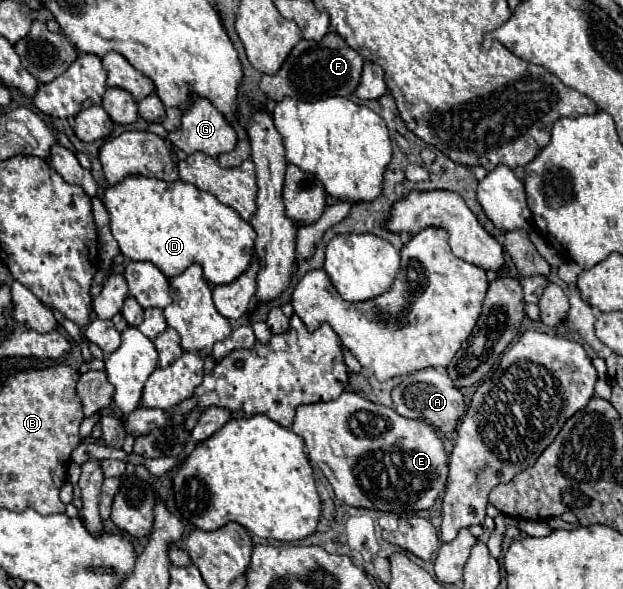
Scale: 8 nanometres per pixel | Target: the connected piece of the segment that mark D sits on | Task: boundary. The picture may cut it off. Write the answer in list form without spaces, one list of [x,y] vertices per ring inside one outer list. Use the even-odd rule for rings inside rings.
[[[127,175],[123,181],[111,185],[103,193],[103,203],[109,213],[111,233],[119,243],[119,249],[131,261],[149,261],[159,267],[165,277],[177,277],[191,263],[199,263],[203,267],[203,277],[213,285],[227,285],[235,281],[241,273],[247,271],[253,255],[255,231],[249,223],[245,223],[231,207],[219,203],[211,193],[197,189],[185,181],[167,183],[163,179],[143,177],[143,175]]]

